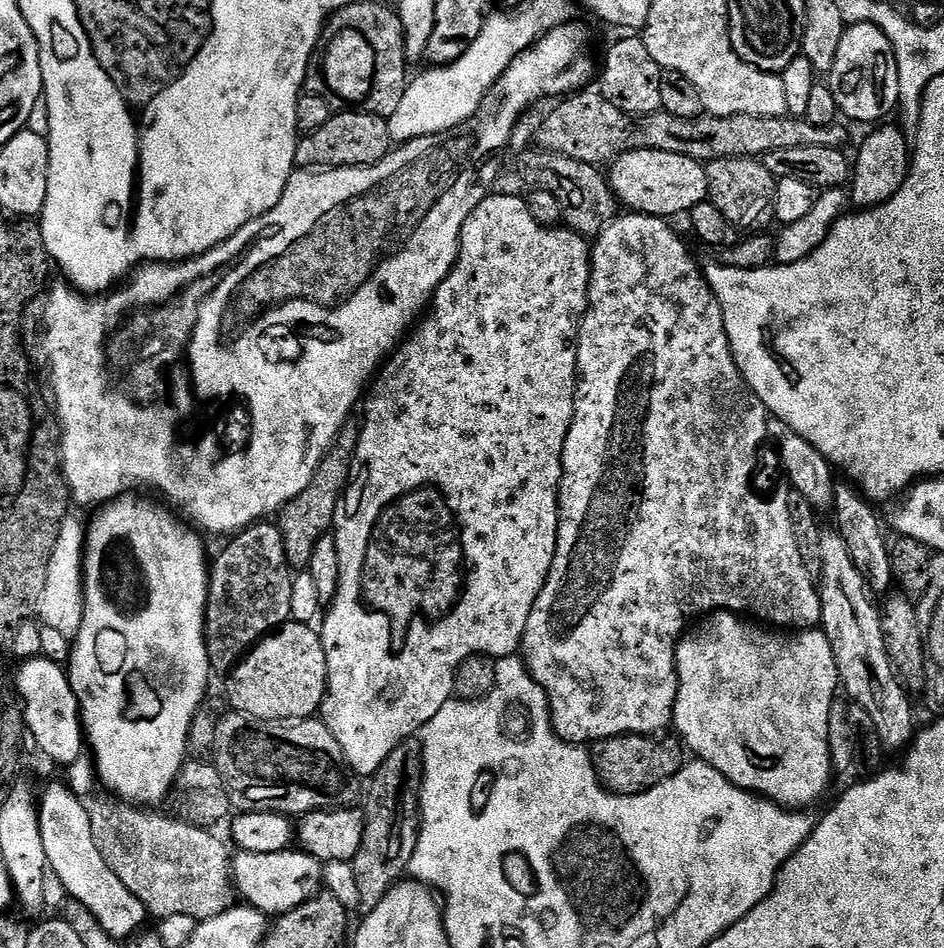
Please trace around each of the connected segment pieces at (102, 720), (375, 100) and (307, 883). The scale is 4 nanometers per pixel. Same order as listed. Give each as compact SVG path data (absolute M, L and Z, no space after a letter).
M120 494L108 500L99 509L92 521L87 521L84 533L84 558L82 561L82 591L84 594L84 613L80 628L71 641L71 655L66 663L68 680L80 703L80 718L86 733L86 744L94 761L96 774L101 785L113 792L117 801L133 806L152 806L169 799L180 767L186 763L188 754L188 732L196 711L209 695L208 676L212 667L206 654L204 641L204 609L208 607L208 578L210 575L209 557L204 557L204 544L201 533L193 530L183 519L177 518L163 503L143 500L140 494Z
M353 2L342 10L333 12L325 24L325 30L336 30L346 32L348 26L360 26L360 30L372 40L368 46L378 54L378 70L374 72L374 90L372 90L372 116L383 116L390 118L394 110L398 110L402 102L402 94L406 94L410 83L410 65L406 58L406 46L404 45L404 34L402 22L399 21L397 13L387 8L384 4L360 4Z
M296 848L274 854L239 851L231 861L230 878L235 891L238 890L247 905L267 916L281 916L319 895L323 885L323 865L307 852Z

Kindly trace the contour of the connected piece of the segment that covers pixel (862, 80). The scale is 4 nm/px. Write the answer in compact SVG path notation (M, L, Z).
M860 24L854 25L847 29L846 35L842 38L841 45L838 46L838 58L834 62L834 66L832 67L832 71L827 73L826 83L828 85L829 90L834 94L834 102L838 102L838 106L840 107L841 113L846 117L849 116L852 120L861 120L864 124L872 124L875 125L877 122L875 120L880 120L883 116L888 116L897 111L900 95L898 94L898 66L896 65L896 59L894 58L894 50L890 46L890 42L882 32L882 30L876 28L872 24Z

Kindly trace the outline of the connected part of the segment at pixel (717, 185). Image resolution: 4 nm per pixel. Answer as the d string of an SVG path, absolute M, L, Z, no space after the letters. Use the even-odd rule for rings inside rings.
M735 156L725 160L709 160L708 200L722 210L726 222L730 222L741 233L748 234L753 230L764 230L774 220L774 194L776 193L776 177L766 170L763 162L756 158Z

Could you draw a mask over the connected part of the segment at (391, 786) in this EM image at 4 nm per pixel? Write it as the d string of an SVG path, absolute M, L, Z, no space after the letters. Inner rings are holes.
M419 743L400 744L370 778L368 801L362 804L364 833L356 857L350 861L361 905L371 908L388 893L408 869L420 833L418 793L422 775Z

